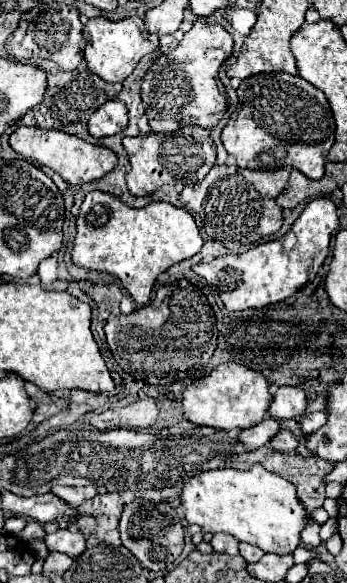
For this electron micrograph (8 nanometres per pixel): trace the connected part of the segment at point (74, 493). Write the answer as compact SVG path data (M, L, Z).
M57 486L57 488L53 488L53 494L71 506L81 506L85 500L91 500L97 494L97 488L95 486L83 486L83 488Z

